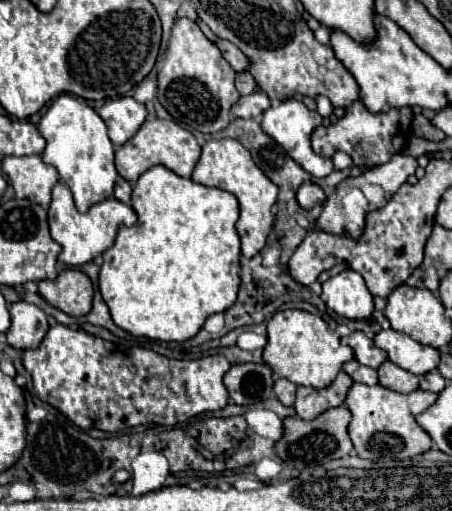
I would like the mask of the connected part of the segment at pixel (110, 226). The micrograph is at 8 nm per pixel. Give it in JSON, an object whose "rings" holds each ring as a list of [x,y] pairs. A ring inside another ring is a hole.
{"rings":[[[58,182],[52,190],[52,204],[48,210],[48,222],[50,222],[50,234],[52,238],[62,246],[62,252],[58,254],[58,260],[68,266],[84,266],[92,262],[96,256],[104,254],[118,234],[120,226],[134,226],[136,214],[134,208],[118,202],[116,198],[108,198],[100,204],[94,204],[88,212],[78,212],[74,206],[74,198],[70,188],[64,182]]]}

